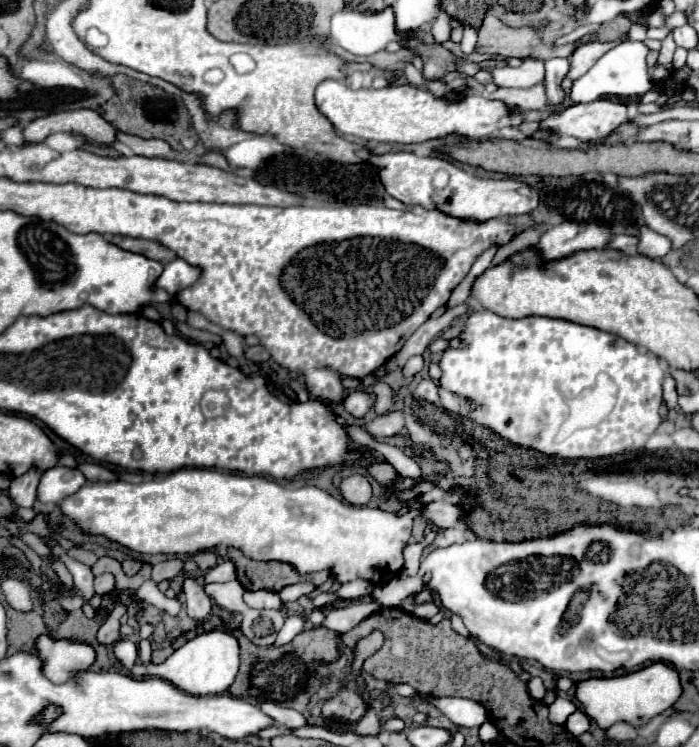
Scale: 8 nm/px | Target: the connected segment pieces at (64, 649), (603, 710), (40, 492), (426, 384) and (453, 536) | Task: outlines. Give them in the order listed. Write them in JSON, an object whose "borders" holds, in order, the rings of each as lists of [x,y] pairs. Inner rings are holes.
{"borders":[[[[47,633],[35,639],[35,649],[43,675],[59,685],[89,671],[97,657],[95,649],[85,641],[75,641],[71,637],[57,639]]],[[[655,661],[641,671],[619,677],[591,677],[579,681],[575,687],[575,699],[583,705],[585,715],[591,717],[601,729],[609,729],[621,721],[639,729],[647,725],[655,715],[671,709],[681,693],[683,689],[679,683],[679,673],[663,661]]],[[[51,467],[47,469],[37,485],[37,499],[41,503],[61,503],[65,497],[79,491],[85,485],[85,477],[79,469],[69,467]]],[[[425,379],[425,381],[421,381],[421,383],[417,385],[417,389],[415,389],[415,397],[439,405],[439,393],[437,393],[437,389],[439,389],[439,387],[437,387],[435,381]]],[[[445,529],[445,531],[439,531],[439,535],[435,537],[435,545],[437,547],[449,547],[453,543],[465,543],[469,539],[473,539],[475,535],[469,531],[469,529]]]]}

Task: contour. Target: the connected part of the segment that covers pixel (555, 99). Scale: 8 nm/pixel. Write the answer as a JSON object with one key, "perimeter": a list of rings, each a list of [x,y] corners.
{"perimeter":[[[563,57],[545,61],[545,89],[547,89],[547,99],[551,105],[555,105],[563,99],[561,81],[567,71],[569,71],[569,61]]]}

